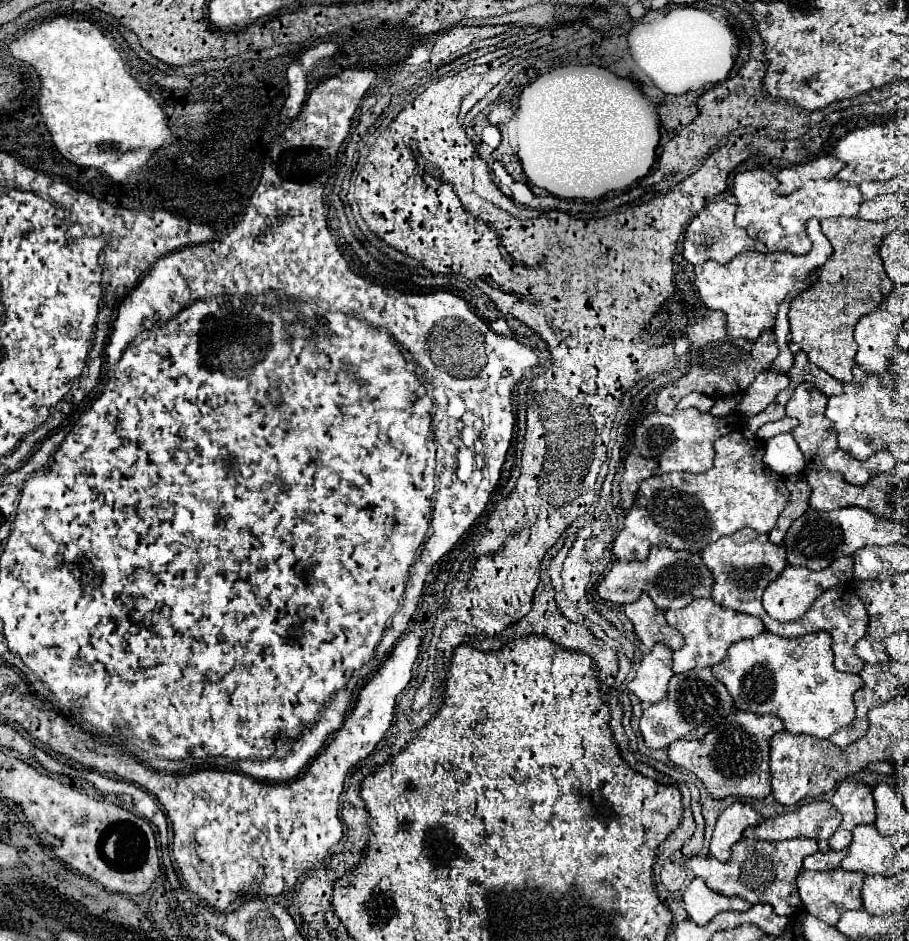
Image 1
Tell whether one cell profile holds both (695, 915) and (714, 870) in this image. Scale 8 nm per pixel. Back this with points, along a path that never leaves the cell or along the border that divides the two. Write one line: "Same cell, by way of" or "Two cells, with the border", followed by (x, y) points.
Two cells, with the border (694, 877), (700, 877), (705, 881), (711, 891), (729, 897), (740, 897), (752, 903), (752, 905)

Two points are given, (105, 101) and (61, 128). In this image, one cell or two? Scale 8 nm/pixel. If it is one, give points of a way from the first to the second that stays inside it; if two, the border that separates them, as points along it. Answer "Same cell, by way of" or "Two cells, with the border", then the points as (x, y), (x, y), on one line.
Same cell, by way of (81, 116)

